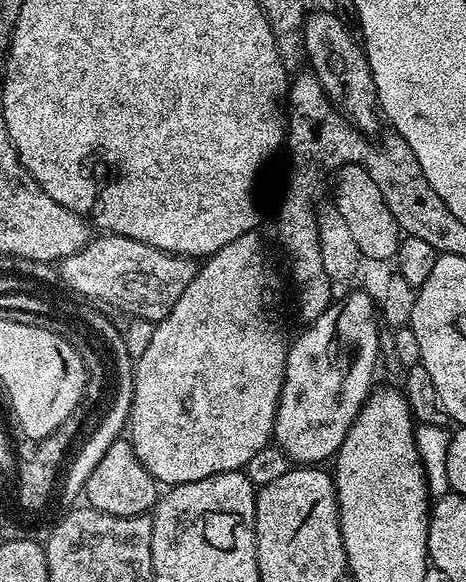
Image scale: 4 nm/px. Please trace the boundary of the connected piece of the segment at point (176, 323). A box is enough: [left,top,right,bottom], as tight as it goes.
[129,231,289,487]

